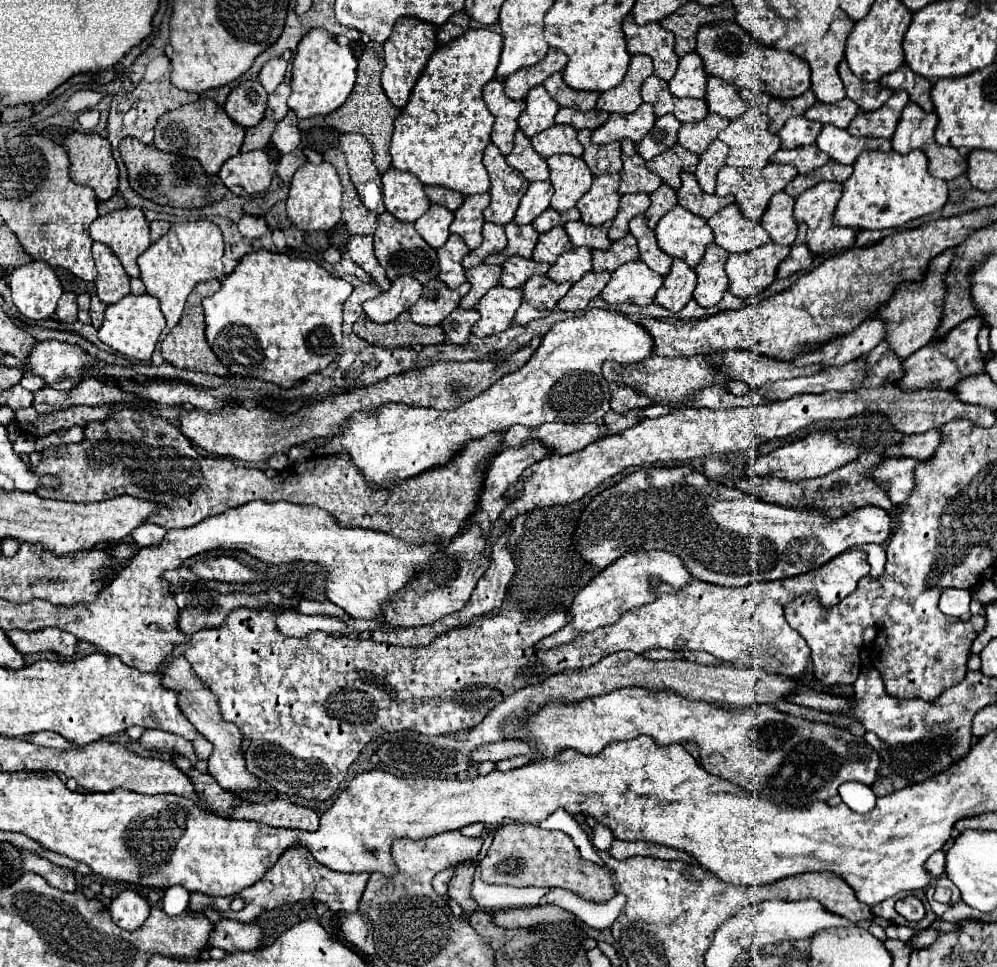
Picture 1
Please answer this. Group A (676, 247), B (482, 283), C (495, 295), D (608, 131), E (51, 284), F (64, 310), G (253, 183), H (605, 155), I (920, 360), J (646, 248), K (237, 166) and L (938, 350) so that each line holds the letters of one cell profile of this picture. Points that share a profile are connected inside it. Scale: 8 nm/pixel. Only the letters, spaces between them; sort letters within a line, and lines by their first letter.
A
B
C
D
E
F
G K
H
I L
J

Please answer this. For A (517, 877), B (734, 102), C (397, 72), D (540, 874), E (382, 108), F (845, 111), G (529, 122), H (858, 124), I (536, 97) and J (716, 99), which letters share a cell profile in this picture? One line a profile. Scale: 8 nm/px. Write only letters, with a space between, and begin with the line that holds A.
A D
B J
C
E
F
G I
H

